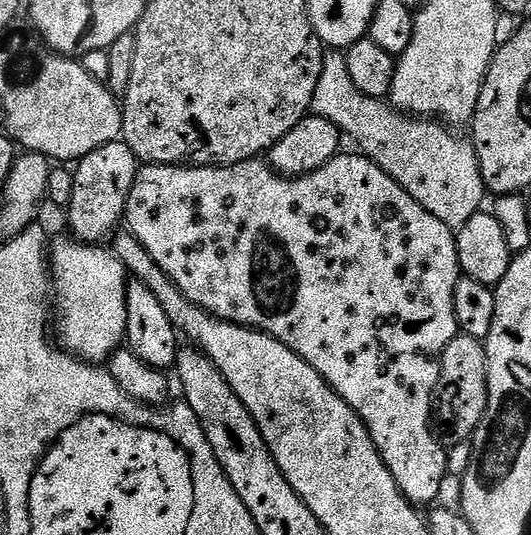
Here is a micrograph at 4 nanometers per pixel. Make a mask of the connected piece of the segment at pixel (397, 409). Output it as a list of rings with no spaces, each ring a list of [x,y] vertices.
[[[340,152],[336,154],[333,160],[329,160],[329,164],[317,168],[317,172],[306,174],[300,178],[284,178],[282,174],[271,169],[270,165],[263,160],[238,162],[232,166],[193,166],[187,164],[156,166],[154,164],[143,164],[138,167],[133,180],[133,188],[129,192],[125,226],[130,233],[135,235],[137,240],[141,240],[141,244],[145,244],[149,256],[153,256],[153,260],[157,260],[157,264],[166,272],[169,280],[173,280],[173,284],[177,284],[177,288],[181,288],[181,292],[185,292],[185,296],[189,296],[189,300],[193,304],[205,308],[210,314],[216,314],[218,318],[224,318],[230,322],[239,322],[243,326],[250,326],[256,330],[272,334],[274,338],[281,340],[281,344],[285,344],[290,350],[297,352],[297,356],[301,356],[306,360],[338,392],[341,400],[345,400],[345,404],[349,404],[349,408],[353,408],[361,416],[361,420],[367,425],[367,430],[371,433],[371,439],[385,464],[385,468],[389,468],[397,488],[405,495],[408,502],[419,508],[424,508],[423,506],[427,505],[427,507],[430,507],[439,497],[441,480],[445,480],[445,476],[449,473],[447,469],[447,450],[444,449],[440,439],[433,433],[433,399],[439,385],[439,362],[443,359],[443,349],[454,340],[456,334],[460,333],[457,316],[455,315],[455,289],[461,277],[459,253],[455,243],[457,234],[451,227],[441,224],[441,220],[437,220],[437,216],[433,216],[433,212],[429,212],[424,206],[417,204],[417,200],[413,200],[413,196],[409,196],[409,192],[405,192],[405,188],[401,188],[401,184],[397,184],[397,180],[389,177],[376,162],[364,158],[362,153],[354,153]]]

